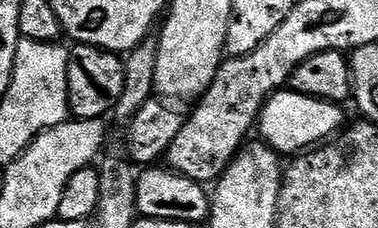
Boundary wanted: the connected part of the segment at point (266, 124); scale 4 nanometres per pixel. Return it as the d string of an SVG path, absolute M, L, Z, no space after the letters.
M291 88L272 95L264 104L258 119L258 134L267 145L281 156L296 156L325 140L331 139L345 125L346 119L339 105L323 102L320 98L307 98Z

